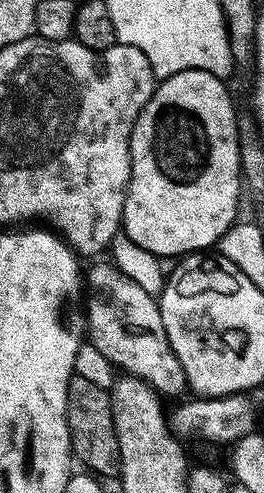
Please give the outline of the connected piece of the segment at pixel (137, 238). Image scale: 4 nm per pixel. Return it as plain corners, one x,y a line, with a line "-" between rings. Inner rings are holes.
191,69
190,71
178,71
174,75
163,78
152,92
152,97
142,107
138,119
132,128
130,135
130,179
128,190
124,196
124,219
122,232
138,247
150,251
154,256
161,259
179,259
189,253
208,251
217,244
220,237
226,235
229,228
238,221
236,212
240,209
240,189
242,193
242,170
240,167
240,126
238,124
238,112
232,106
232,97
221,78
210,75
210,71

